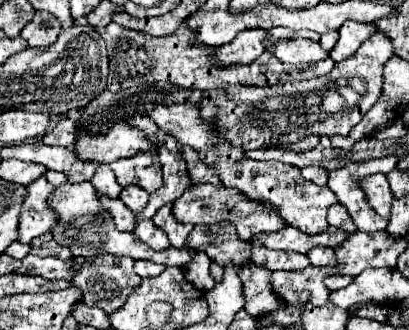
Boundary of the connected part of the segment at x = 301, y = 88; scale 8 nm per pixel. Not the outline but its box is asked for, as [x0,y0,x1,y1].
[199,31,393,149]

